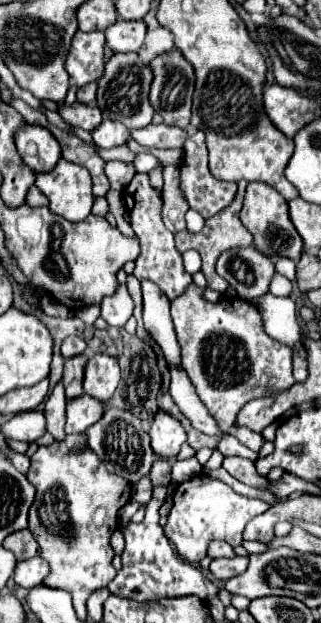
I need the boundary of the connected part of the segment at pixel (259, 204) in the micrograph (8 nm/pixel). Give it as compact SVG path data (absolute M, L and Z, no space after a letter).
M252 182L252 184L248 184L246 196L244 196L244 206L240 210L240 222L254 236L252 246L258 252L266 254L268 258L286 256L290 260L298 260L302 256L304 242L302 242L300 234L296 232L294 224L290 222L288 202L278 194L276 188L264 184L264 182Z

